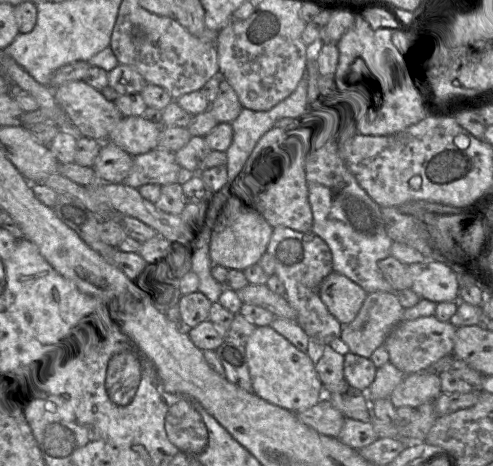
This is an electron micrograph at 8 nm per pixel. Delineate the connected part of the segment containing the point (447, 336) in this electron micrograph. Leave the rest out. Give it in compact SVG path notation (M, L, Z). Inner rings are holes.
M435 316L402 320L384 342L389 361L405 375L428 370L438 360L453 353L456 330L450 322L441 322Z

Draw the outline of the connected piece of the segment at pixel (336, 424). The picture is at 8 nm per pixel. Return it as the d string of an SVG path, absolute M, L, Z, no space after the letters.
M324 398L313 407L293 412L305 425L317 432L330 437L338 437L343 427L345 417L331 404L329 399Z

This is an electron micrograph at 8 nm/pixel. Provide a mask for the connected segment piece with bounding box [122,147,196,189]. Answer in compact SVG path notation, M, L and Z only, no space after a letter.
M157 147L133 157L133 166L122 184L136 189L145 184L181 184L190 174L196 173L181 168L176 161L175 153Z

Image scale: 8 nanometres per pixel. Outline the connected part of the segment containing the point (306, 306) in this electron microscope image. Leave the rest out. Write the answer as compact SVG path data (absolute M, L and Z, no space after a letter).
M284 226L274 228L266 253L273 257L275 274L286 288L286 299L296 311L297 323L309 337L307 354L317 356L324 346L339 346L342 324L328 311L320 298L322 281L333 272L332 253L318 235Z

